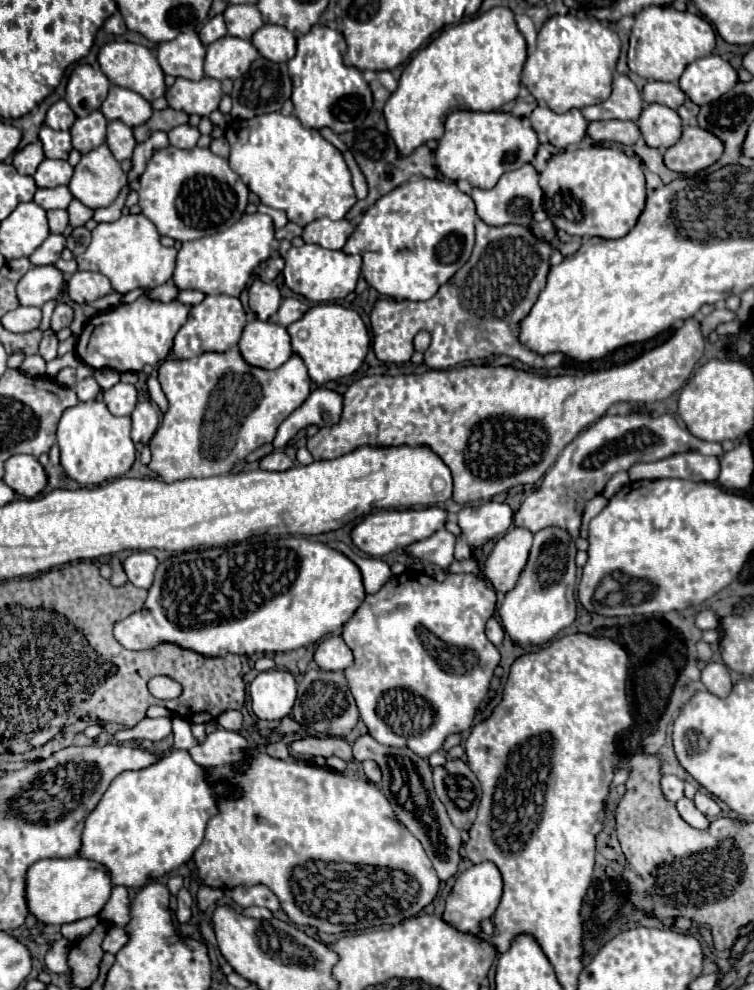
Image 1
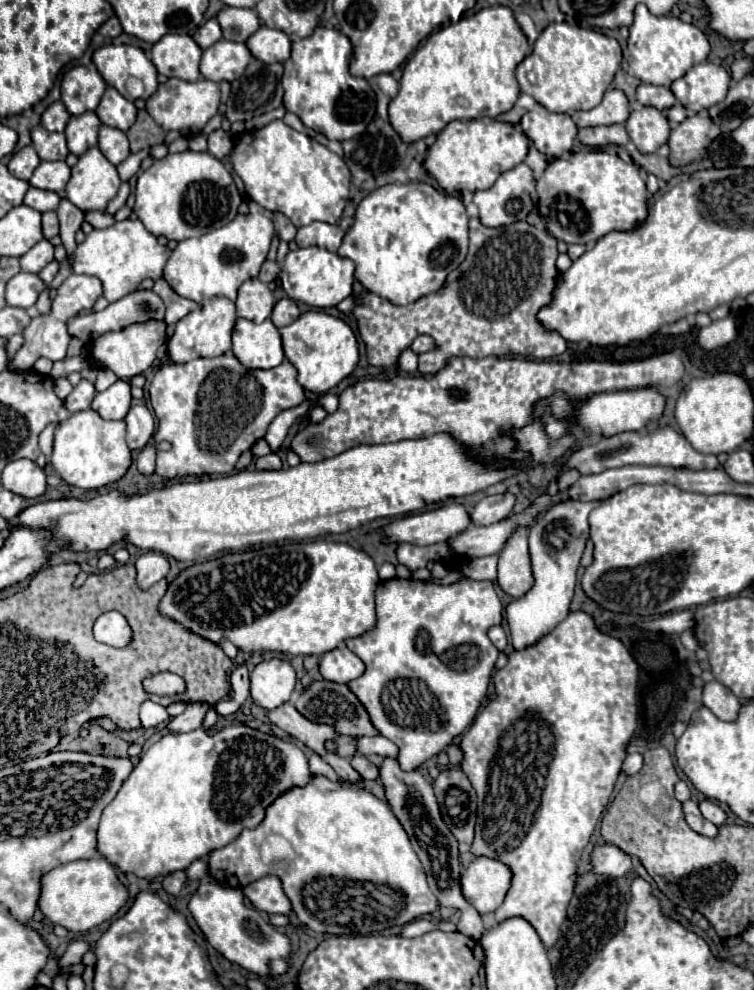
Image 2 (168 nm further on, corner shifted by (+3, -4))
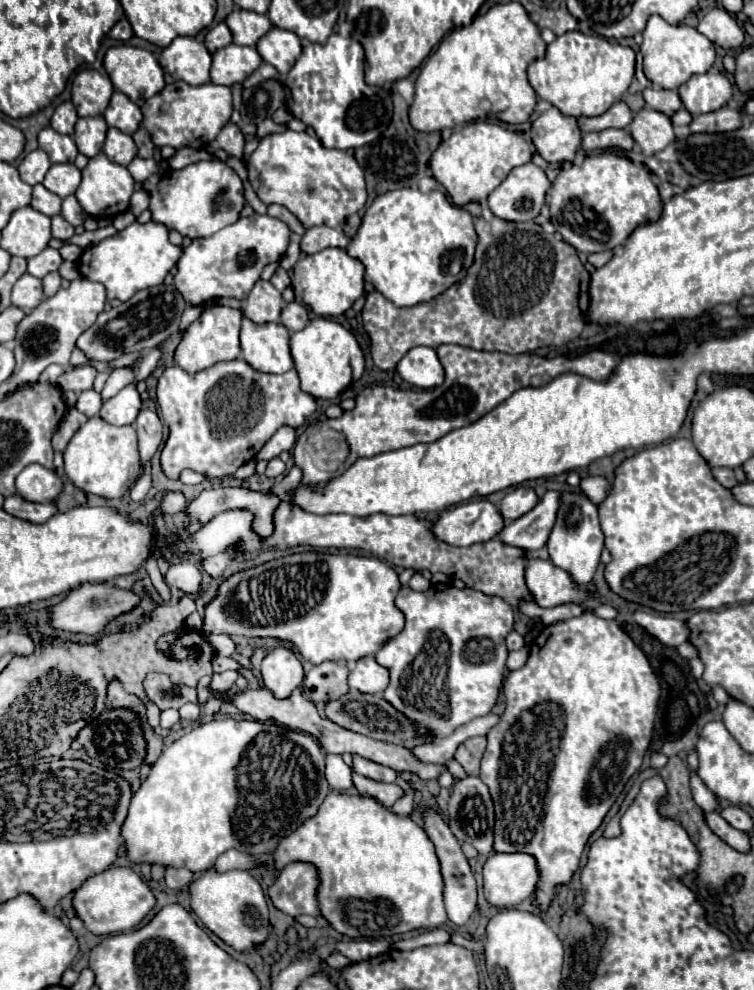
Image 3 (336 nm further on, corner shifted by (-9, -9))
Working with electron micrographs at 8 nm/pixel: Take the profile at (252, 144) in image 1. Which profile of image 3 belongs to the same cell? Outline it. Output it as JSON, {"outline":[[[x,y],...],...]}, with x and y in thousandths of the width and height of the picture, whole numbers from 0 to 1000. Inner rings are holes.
{"outline":[[[381,130],[378,134],[365,134],[346,140],[344,148],[336,153],[336,157],[328,163],[328,175],[330,175],[330,185],[336,187],[341,199],[351,207],[367,205],[381,209],[402,225],[405,231],[418,227],[450,229],[458,225],[458,221],[466,215],[473,215],[487,203],[484,177],[466,155],[452,151],[434,151],[423,144],[420,138],[412,138],[407,134],[394,134],[386,130]]]}

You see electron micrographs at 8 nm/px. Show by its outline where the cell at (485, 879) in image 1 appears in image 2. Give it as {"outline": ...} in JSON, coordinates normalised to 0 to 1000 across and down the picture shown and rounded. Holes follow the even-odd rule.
{"outline":[[[635,865],[611,885],[614,905],[633,917],[635,923],[656,921],[678,895],[678,877],[662,869]]]}

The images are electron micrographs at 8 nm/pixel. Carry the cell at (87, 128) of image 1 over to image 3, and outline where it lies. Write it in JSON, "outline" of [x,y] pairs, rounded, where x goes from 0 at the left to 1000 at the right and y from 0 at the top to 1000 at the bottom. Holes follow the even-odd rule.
{"outline":[[[134,116],[105,120],[99,126],[97,138],[105,155],[110,155],[113,159],[126,159],[126,155],[137,151],[137,144],[142,138],[142,124],[137,122]]]}

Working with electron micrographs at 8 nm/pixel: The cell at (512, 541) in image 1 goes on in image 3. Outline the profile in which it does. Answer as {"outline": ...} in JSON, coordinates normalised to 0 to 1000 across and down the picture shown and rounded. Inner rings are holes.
{"outline":[[[718,565],[699,567],[696,589],[715,613],[739,613],[757,607],[771,609],[781,601],[765,593],[747,575],[733,573],[731,567]]]}

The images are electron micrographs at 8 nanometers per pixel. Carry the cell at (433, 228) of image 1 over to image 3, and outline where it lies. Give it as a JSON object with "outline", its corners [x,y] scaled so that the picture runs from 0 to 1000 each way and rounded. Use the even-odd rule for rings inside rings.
{"outline":[[[527,191],[524,195],[503,197],[495,207],[484,213],[481,225],[473,237],[466,241],[460,256],[484,268],[484,284],[495,286],[527,310],[548,310],[593,294],[598,288],[611,284],[627,266],[633,249],[633,233],[622,213],[595,205],[585,193],[558,195],[556,191]]]}

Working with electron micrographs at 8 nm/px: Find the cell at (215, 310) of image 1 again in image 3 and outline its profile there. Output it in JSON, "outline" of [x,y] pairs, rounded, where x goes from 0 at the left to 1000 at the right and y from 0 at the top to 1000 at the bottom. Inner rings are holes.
{"outline":[[[282,308],[275,314],[267,316],[261,324],[251,328],[251,332],[243,336],[243,342],[232,355],[232,367],[245,373],[248,377],[261,377],[267,373],[275,373],[290,365],[306,365],[320,359],[317,353],[317,332],[320,332],[322,314],[301,308]]]}

